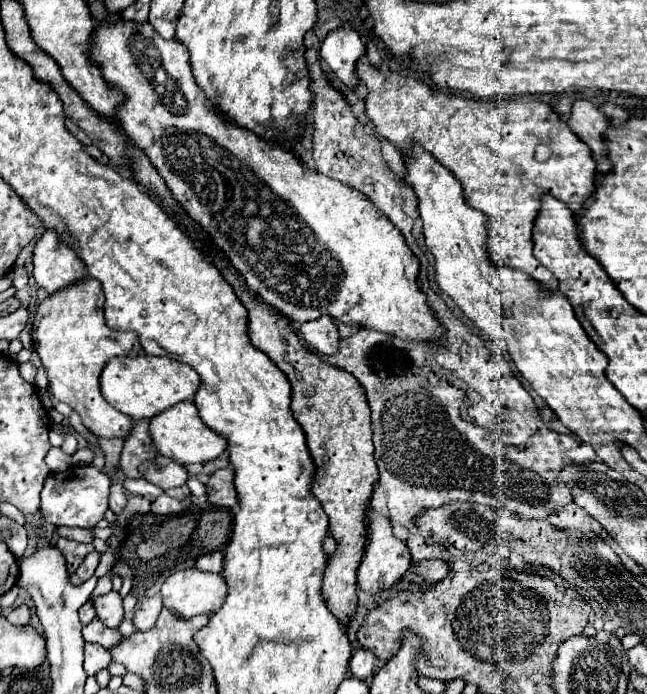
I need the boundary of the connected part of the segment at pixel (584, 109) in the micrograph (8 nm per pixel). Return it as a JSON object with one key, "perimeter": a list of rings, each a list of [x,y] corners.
{"perimeter":[[[578,98],[572,104],[572,114],[570,114],[568,126],[578,138],[582,138],[592,148],[592,154],[594,154],[596,164],[598,164],[598,172],[608,172],[610,162],[606,160],[606,148],[602,144],[602,134],[608,128],[608,122],[592,106],[592,102]]]}

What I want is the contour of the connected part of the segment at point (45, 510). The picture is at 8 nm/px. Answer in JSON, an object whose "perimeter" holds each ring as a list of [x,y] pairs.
{"perimeter":[[[94,464],[74,466],[74,472],[50,474],[42,488],[42,504],[40,514],[44,522],[54,526],[80,526],[80,528],[94,528],[108,510],[108,496],[110,496],[110,478],[96,468]]]}

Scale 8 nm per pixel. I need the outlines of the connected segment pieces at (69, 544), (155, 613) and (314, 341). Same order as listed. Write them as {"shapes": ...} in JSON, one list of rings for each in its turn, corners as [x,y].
{"shapes":[[[[60,538],[56,548],[64,554],[66,558],[66,566],[68,566],[68,572],[74,574],[76,568],[80,566],[80,562],[84,560],[86,554],[94,552],[94,546],[92,544],[80,544],[80,542],[74,542],[70,538]]],[[[156,594],[156,596],[148,598],[146,602],[138,604],[138,608],[134,610],[134,618],[132,618],[136,630],[140,630],[140,632],[150,630],[156,624],[156,620],[160,616],[160,610],[162,610],[162,598],[160,598],[160,594]]],[[[320,316],[318,320],[300,324],[298,332],[306,340],[306,344],[320,354],[332,356],[340,346],[340,334],[330,316]]]]}

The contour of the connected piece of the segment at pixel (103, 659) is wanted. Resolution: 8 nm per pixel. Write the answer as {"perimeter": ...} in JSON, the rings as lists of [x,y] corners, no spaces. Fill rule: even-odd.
{"perimeter":[[[92,642],[84,644],[84,670],[88,676],[94,676],[98,670],[106,668],[110,662],[112,660],[106,648],[102,648],[100,644],[92,644]]]}

